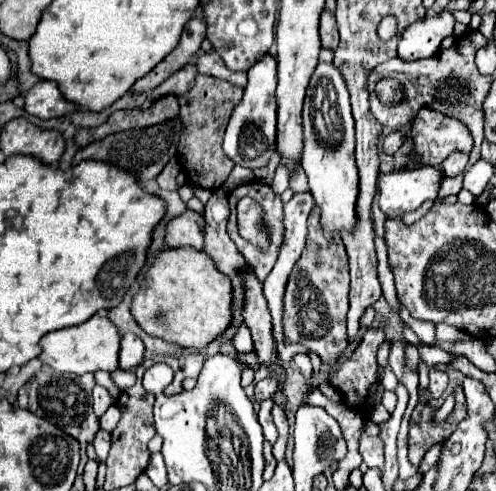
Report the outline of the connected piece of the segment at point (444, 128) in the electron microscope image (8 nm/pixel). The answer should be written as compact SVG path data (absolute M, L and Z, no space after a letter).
M429 108L419 110L413 126L411 140L421 164L441 164L451 152L469 154L473 138L467 126L445 114L437 114Z

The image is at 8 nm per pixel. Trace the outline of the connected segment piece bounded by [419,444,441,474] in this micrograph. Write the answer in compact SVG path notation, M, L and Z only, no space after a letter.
M441 444L433 446L433 448L425 454L425 458L421 460L421 464L419 464L419 472L421 472L421 474L425 474L425 472L437 462L437 454L441 454Z

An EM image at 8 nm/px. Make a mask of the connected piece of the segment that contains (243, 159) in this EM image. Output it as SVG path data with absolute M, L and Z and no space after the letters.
M267 54L247 72L247 86L241 102L235 106L223 140L225 154L243 168L259 168L265 166L271 158L273 142L275 142L275 126L277 126L277 104L275 104L275 86L277 86L277 62Z

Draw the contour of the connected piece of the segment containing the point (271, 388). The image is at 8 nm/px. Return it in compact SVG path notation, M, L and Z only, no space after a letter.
M269 376L269 378L263 378L261 382L255 384L255 394L257 394L257 400L261 402L263 398L271 398L275 392L277 392L277 378L275 376Z

